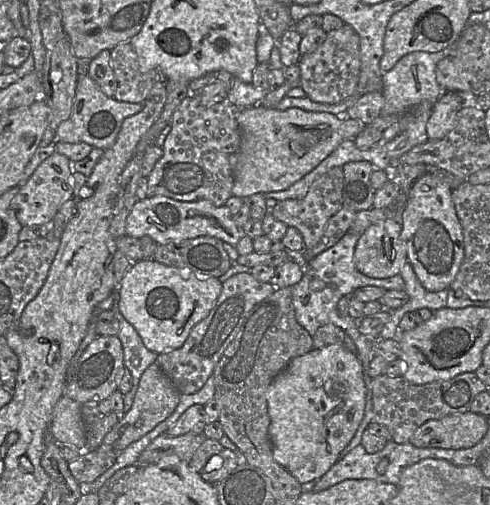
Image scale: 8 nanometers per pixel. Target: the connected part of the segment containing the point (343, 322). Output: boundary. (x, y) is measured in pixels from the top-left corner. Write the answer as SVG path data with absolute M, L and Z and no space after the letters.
M347 232L335 245L324 250L313 260L304 266L304 275L301 280L291 286L292 303L298 323L313 336L322 325L331 323L341 328L354 342L357 347L357 357L363 367L363 379L366 385L366 398L364 417L350 443L341 451L339 459L361 443L362 435L372 422L373 401L372 401L372 380L368 374L369 363L374 356L374 344L377 339L361 334L357 327L357 320L350 315L343 316L338 312L337 304L343 296L351 296L352 293L364 286L376 286L385 290L402 291L405 283L400 274L389 278L370 278L359 272L354 264L353 257L356 244L360 238L356 232Z

